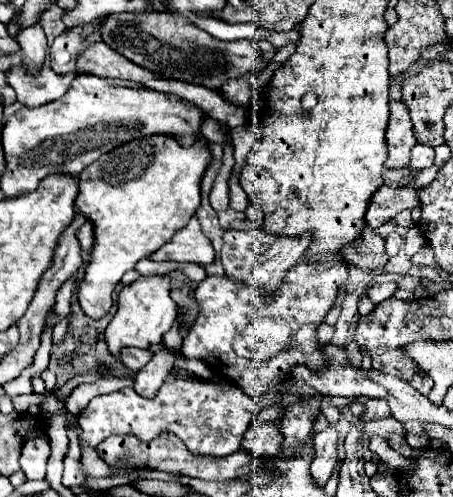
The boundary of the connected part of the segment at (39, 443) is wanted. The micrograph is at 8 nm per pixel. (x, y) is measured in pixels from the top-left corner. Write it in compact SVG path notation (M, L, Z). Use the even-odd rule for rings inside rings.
M30 436L22 448L20 468L28 480L40 480L46 476L46 464L50 458L50 440L46 436Z

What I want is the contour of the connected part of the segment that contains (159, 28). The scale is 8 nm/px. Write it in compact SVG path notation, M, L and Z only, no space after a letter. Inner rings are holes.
M124 12L116 16L108 16L100 22L102 40L116 50L118 54L126 56L134 64L160 72L166 78L192 82L206 86L210 90L220 88L226 80L238 78L244 74L252 74L262 70L266 64L260 56L260 50L250 40L236 40L236 42L222 42L188 20L172 14L148 14L148 12Z

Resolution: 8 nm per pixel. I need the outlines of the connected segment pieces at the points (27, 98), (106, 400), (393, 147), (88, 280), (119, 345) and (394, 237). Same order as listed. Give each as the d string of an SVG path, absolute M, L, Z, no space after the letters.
M18 66L6 72L8 84L18 94L18 102L30 108L62 98L68 92L74 76L78 74L74 72L68 76L60 76L52 68L46 68L46 66L42 66L38 76L30 76L24 66Z
M174 380L164 382L154 398L144 398L134 388L124 388L112 394L96 396L90 400L86 410L78 416L78 424L82 428L80 446L100 444L112 434L136 434L140 440L152 440L160 432L174 432L184 440L186 448L200 456L230 456L240 450L240 440L244 440L244 432L254 422L254 416L268 406L272 400L278 400L276 392L268 392L258 400L252 400L236 382L220 380Z
M390 100L390 120L386 128L388 160L386 168L404 168L410 164L410 148L416 138L412 132L412 122L408 120L408 108L398 100Z
M146 136L130 140L114 148L112 152L100 156L78 176L80 194L76 198L76 208L94 222L96 242L92 248L92 258L86 268L86 276L78 286L78 300L86 316L102 318L112 308L112 292L124 272L132 270L134 264L142 258L148 258L152 252L162 248L172 236L188 224L200 206L200 182L208 164L212 162L212 152L204 138L198 138L192 146L182 146L176 142L176 136Z
M168 274L138 278L136 282L124 286L120 290L118 310L106 328L106 342L114 356L118 356L124 346L148 348L150 344L160 344L162 336L178 320L178 304L172 300L170 292L172 292L172 278Z
M388 234L388 238L386 238L386 254L392 258L392 256L396 256L398 254L398 250L402 248L402 244L404 244L404 238L400 236L400 234Z

